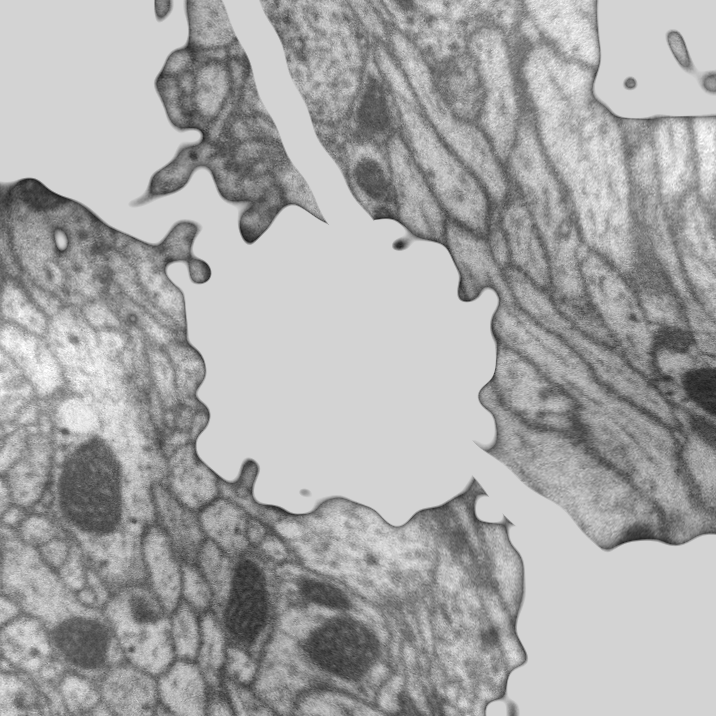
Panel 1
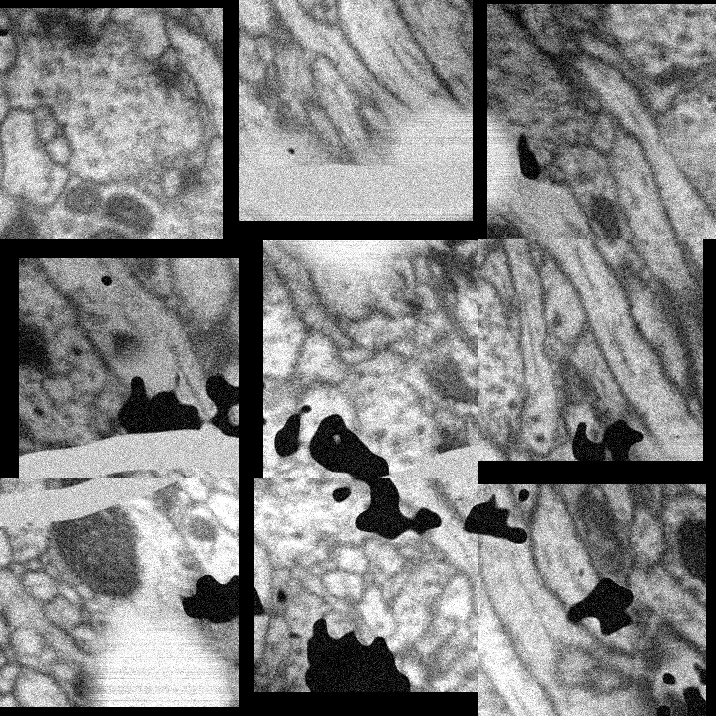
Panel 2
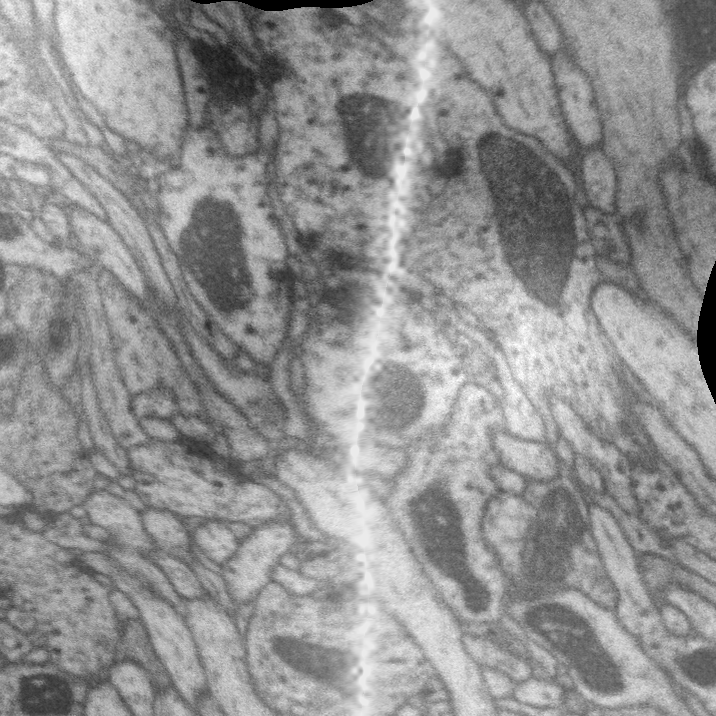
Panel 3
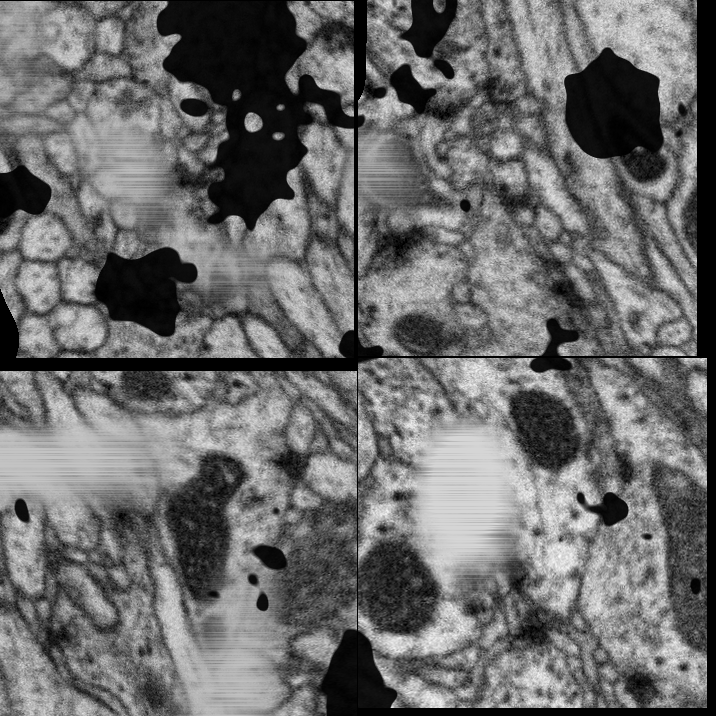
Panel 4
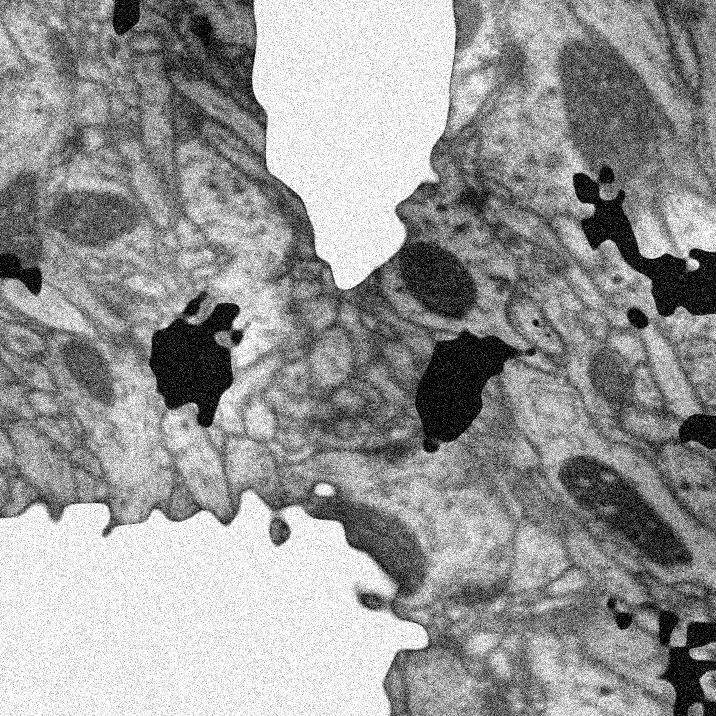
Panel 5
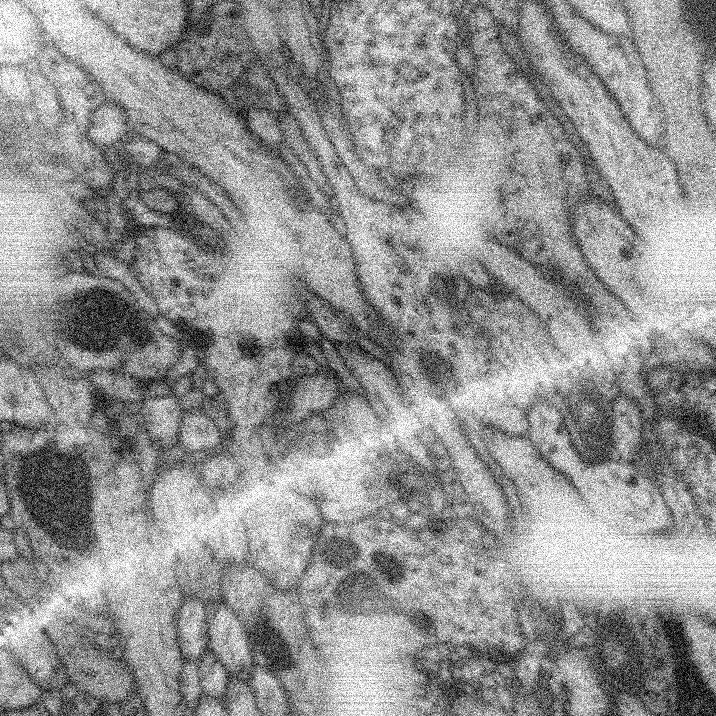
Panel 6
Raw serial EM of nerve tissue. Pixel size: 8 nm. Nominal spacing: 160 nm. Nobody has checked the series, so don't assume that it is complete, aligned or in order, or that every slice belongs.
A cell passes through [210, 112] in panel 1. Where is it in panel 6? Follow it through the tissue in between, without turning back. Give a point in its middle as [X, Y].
[109, 125]

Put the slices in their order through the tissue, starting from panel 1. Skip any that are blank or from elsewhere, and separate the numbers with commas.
1, 2, 6, 5, 3, 4

